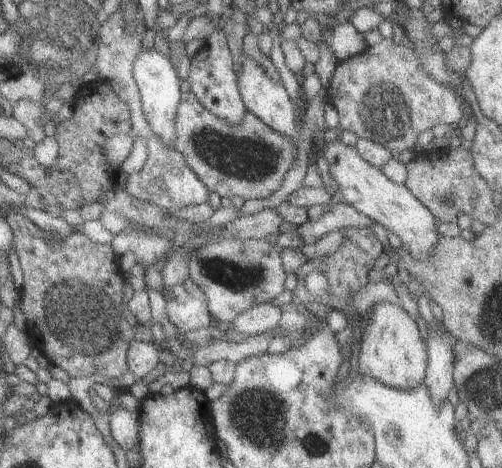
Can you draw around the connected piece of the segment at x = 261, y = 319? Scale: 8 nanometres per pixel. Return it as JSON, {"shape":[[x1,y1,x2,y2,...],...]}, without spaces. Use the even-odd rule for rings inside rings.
{"shape":[[262,303,262,305,254,305,254,307,246,309,244,313,240,313,238,317,234,317,234,321,228,323,228,329,236,329,242,335,254,337,254,335,262,335,266,331,276,329,280,319,282,319,280,307,274,307,272,303]]}

